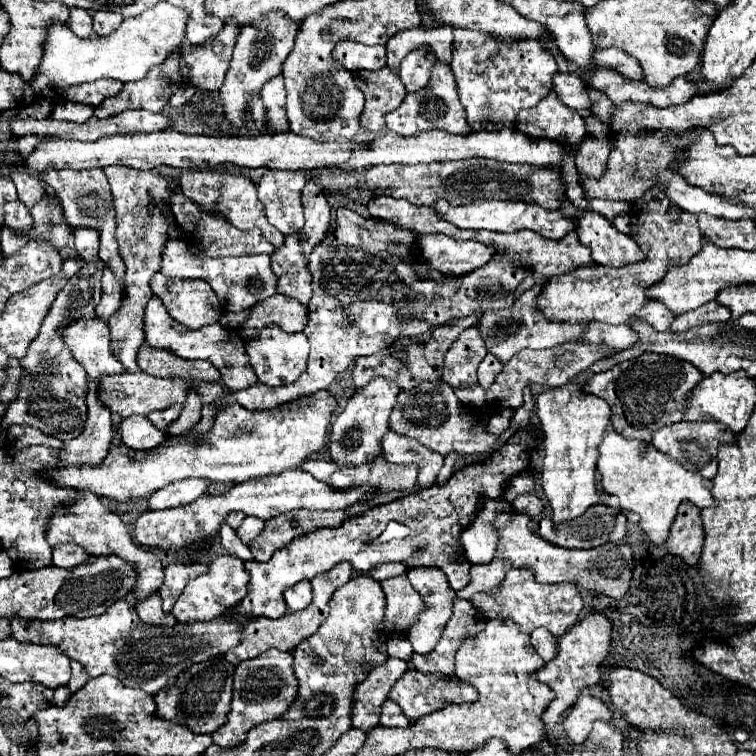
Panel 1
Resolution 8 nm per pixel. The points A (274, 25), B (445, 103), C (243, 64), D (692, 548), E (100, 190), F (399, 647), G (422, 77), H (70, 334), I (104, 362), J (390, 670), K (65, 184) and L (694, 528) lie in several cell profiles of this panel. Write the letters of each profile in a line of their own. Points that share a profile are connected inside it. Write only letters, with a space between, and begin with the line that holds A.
A C
B
D L
E K
F
G
H I
J

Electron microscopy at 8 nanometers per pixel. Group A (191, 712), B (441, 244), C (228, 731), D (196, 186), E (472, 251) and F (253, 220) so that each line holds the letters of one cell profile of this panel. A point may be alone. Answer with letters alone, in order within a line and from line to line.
A
B E
C
D F

